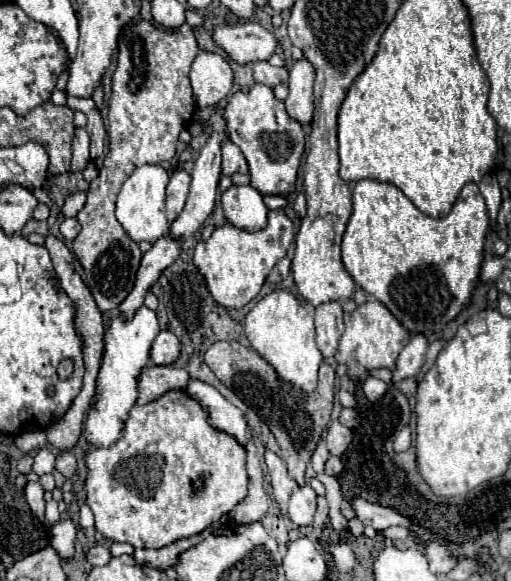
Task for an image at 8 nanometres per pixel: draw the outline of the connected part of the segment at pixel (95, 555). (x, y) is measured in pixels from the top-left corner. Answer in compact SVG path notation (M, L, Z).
M94 545L90 547L90 551L86 553L86 559L92 563L92 565L106 565L112 555L110 555L110 549L106 545Z

